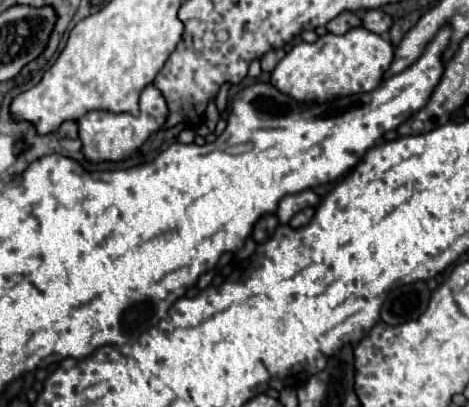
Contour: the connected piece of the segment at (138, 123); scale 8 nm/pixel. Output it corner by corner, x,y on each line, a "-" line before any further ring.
149,84
141,90
137,116
133,116
129,112
115,114
115,112
105,112
105,110
91,110
79,120
79,138
83,142
83,154
89,162
123,160
131,152
135,152
149,138
151,132
163,128
163,124
167,122
167,116
169,116
169,108
165,104
165,98
161,96
161,92
157,92
157,88
153,84

